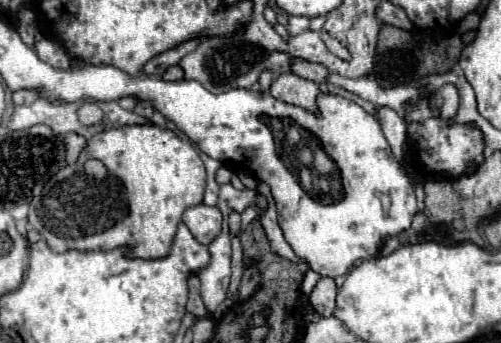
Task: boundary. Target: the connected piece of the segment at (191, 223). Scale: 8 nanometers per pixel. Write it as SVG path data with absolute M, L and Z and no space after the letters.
M197 204L197 206L191 206L191 208L185 210L183 222L191 230L195 240L207 246L207 244L211 244L219 236L223 216L221 216L217 206Z

